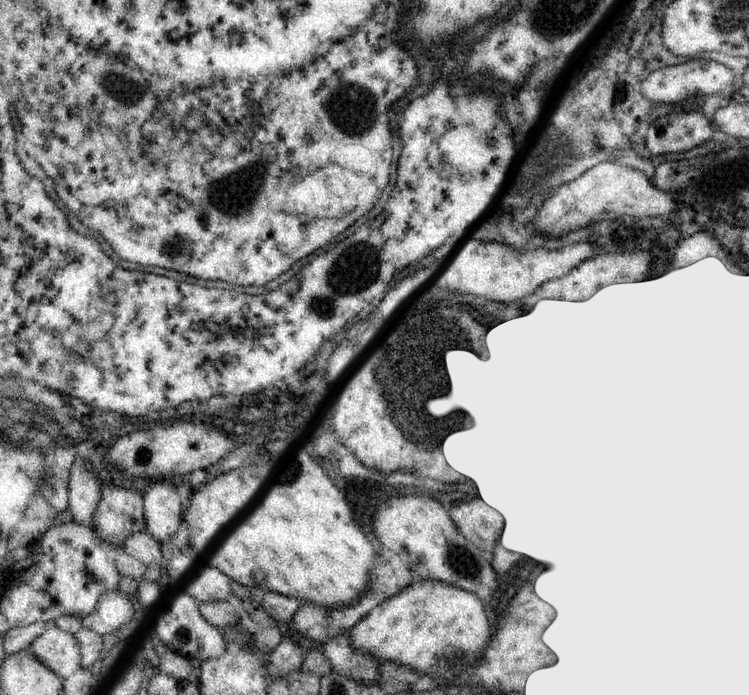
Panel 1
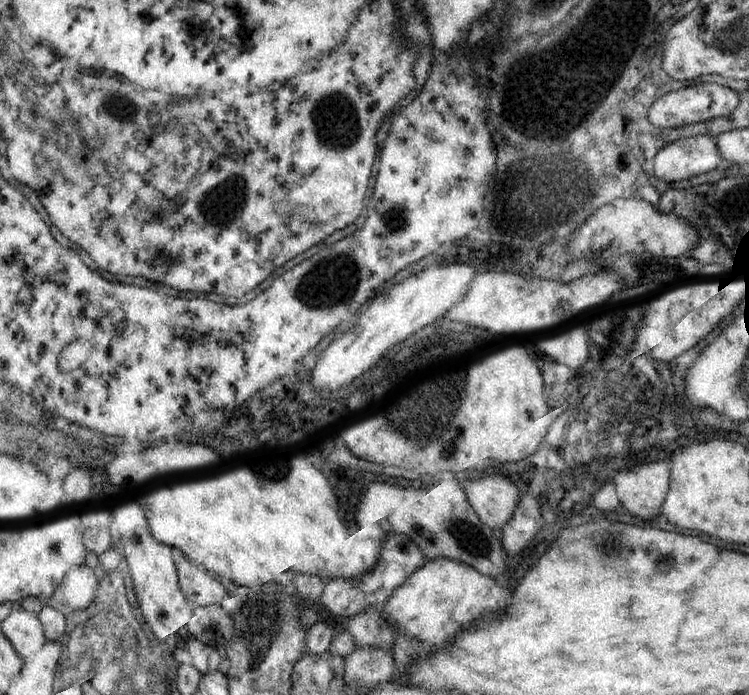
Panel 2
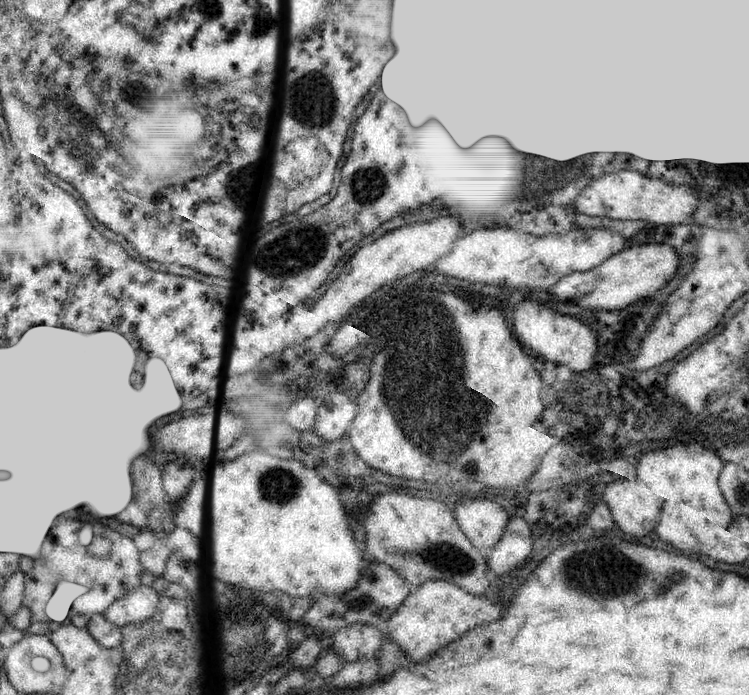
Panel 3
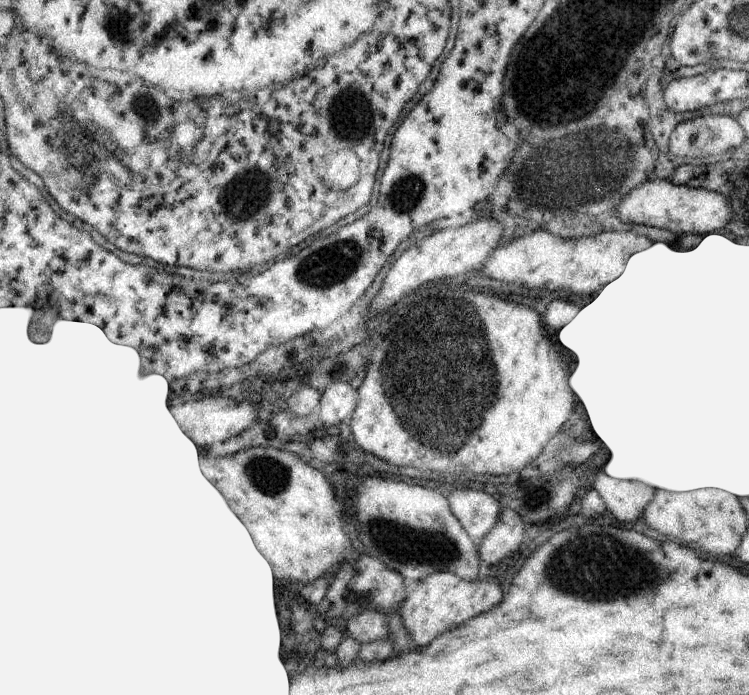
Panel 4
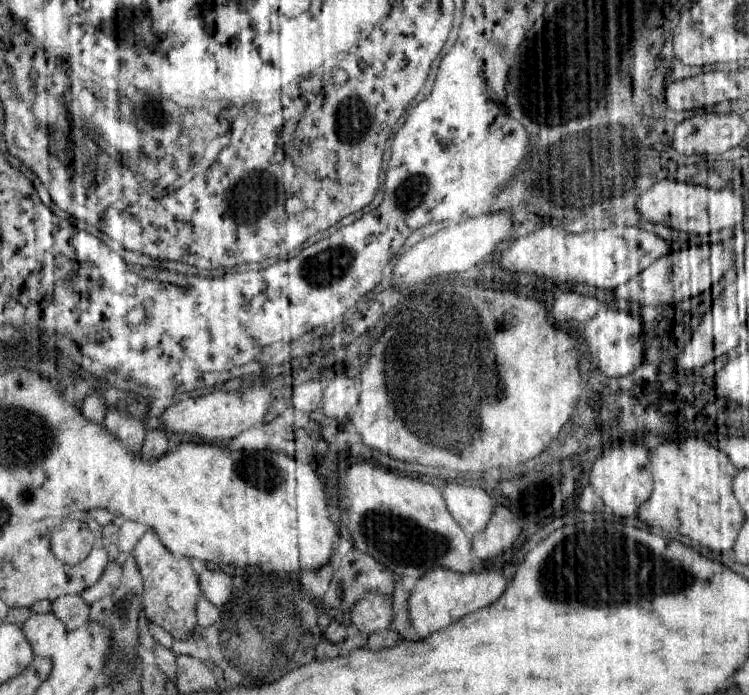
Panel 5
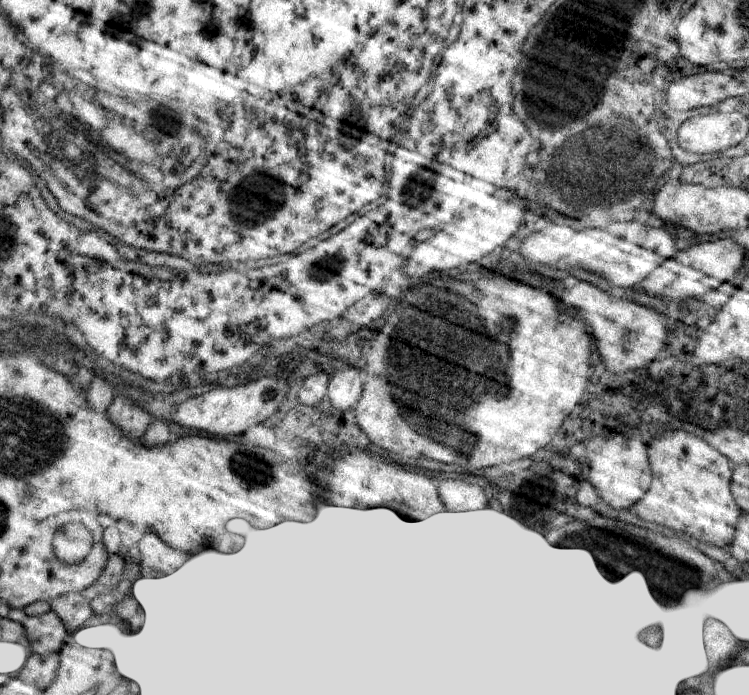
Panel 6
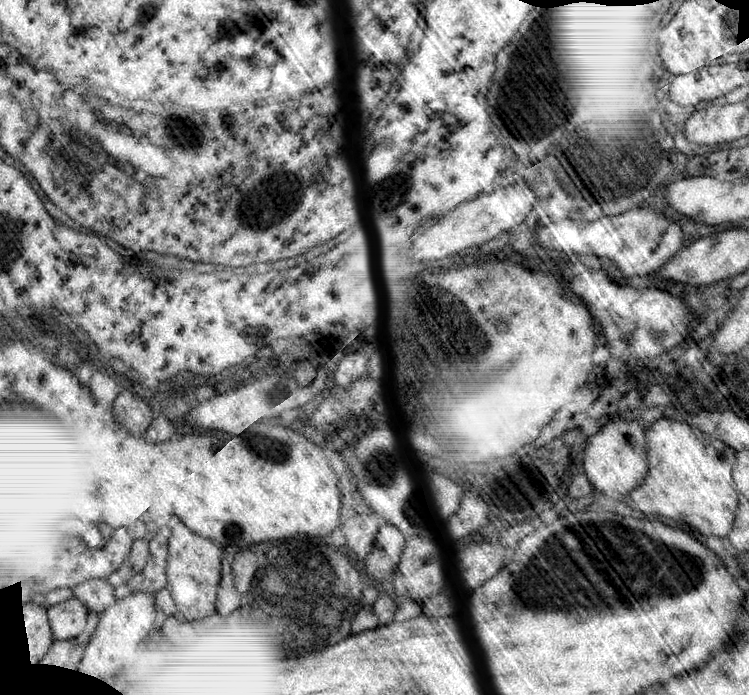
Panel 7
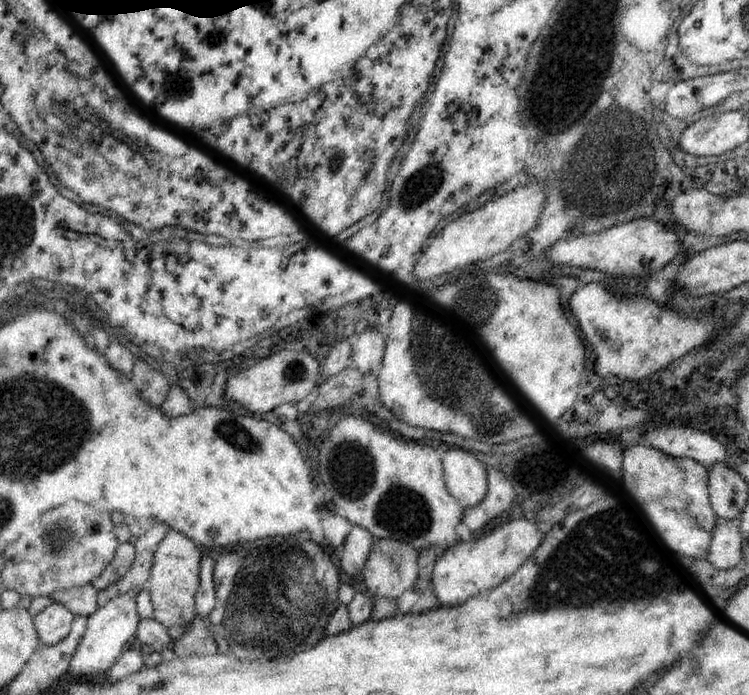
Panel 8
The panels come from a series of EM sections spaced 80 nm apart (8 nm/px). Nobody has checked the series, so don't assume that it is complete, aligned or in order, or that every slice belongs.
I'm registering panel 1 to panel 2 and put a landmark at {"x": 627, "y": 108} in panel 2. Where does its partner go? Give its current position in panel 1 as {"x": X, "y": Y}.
{"x": 621, "y": 80}

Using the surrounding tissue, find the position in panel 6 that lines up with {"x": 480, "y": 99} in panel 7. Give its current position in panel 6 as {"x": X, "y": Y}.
{"x": 512, "y": 85}

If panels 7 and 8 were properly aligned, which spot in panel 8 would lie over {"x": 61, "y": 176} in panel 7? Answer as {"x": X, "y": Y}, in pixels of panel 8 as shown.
{"x": 74, "y": 156}

